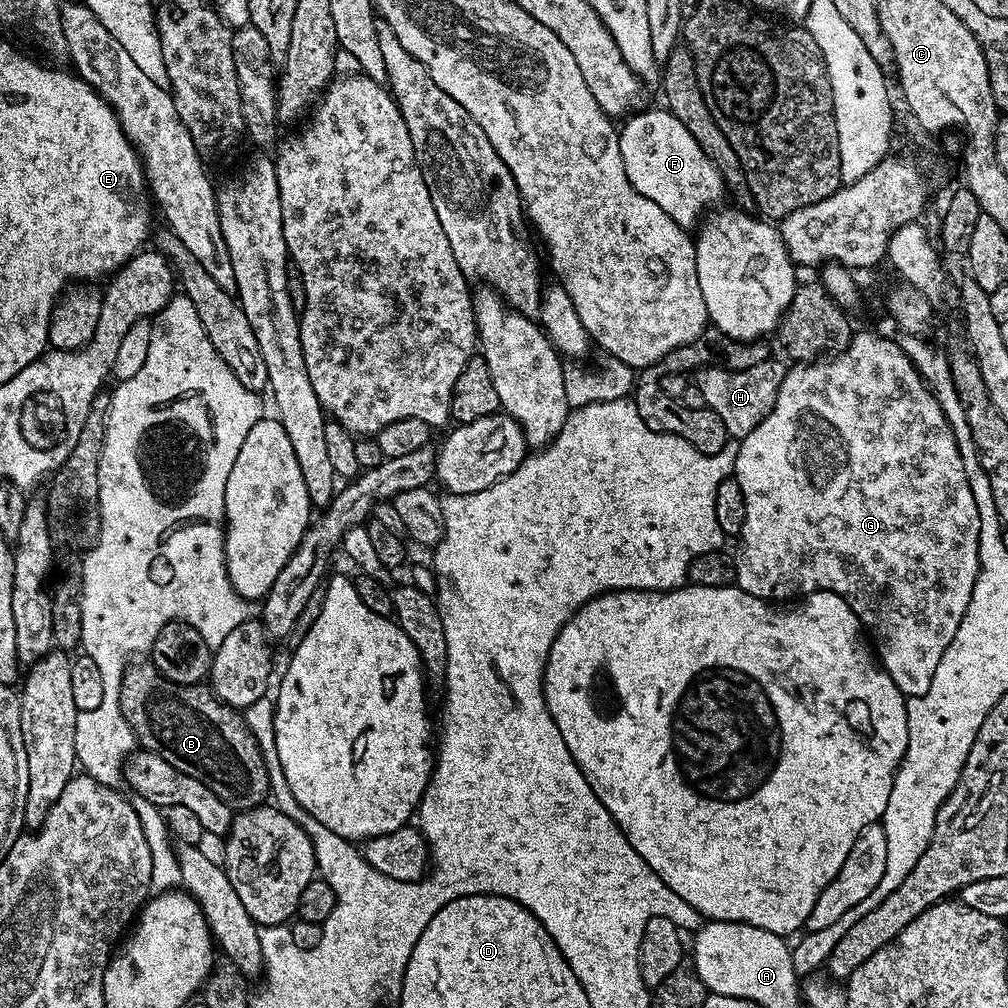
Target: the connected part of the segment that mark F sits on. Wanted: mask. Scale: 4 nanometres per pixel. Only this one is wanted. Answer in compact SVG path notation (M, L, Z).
M660 108L653 112L640 112L637 116L629 115L623 121L624 128L622 124L619 129L626 178L630 178L638 194L662 206L678 226L692 230L709 209L721 203L720 195L726 192L724 179L714 162L702 154L702 146L694 142L690 130L686 130L672 112Z

